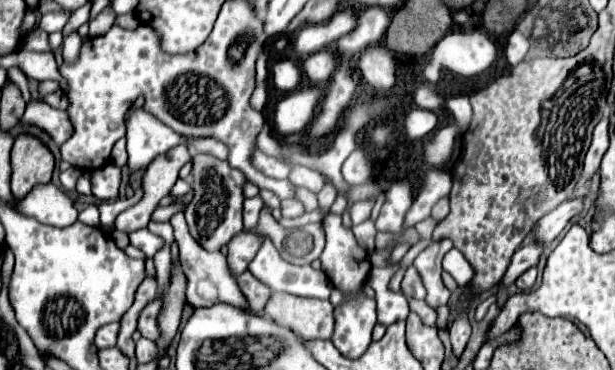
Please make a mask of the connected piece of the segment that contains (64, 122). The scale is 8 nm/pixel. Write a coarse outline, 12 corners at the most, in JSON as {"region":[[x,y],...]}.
{"region":[[28,104],[21,122],[47,132],[57,146],[71,136],[65,110]]}

